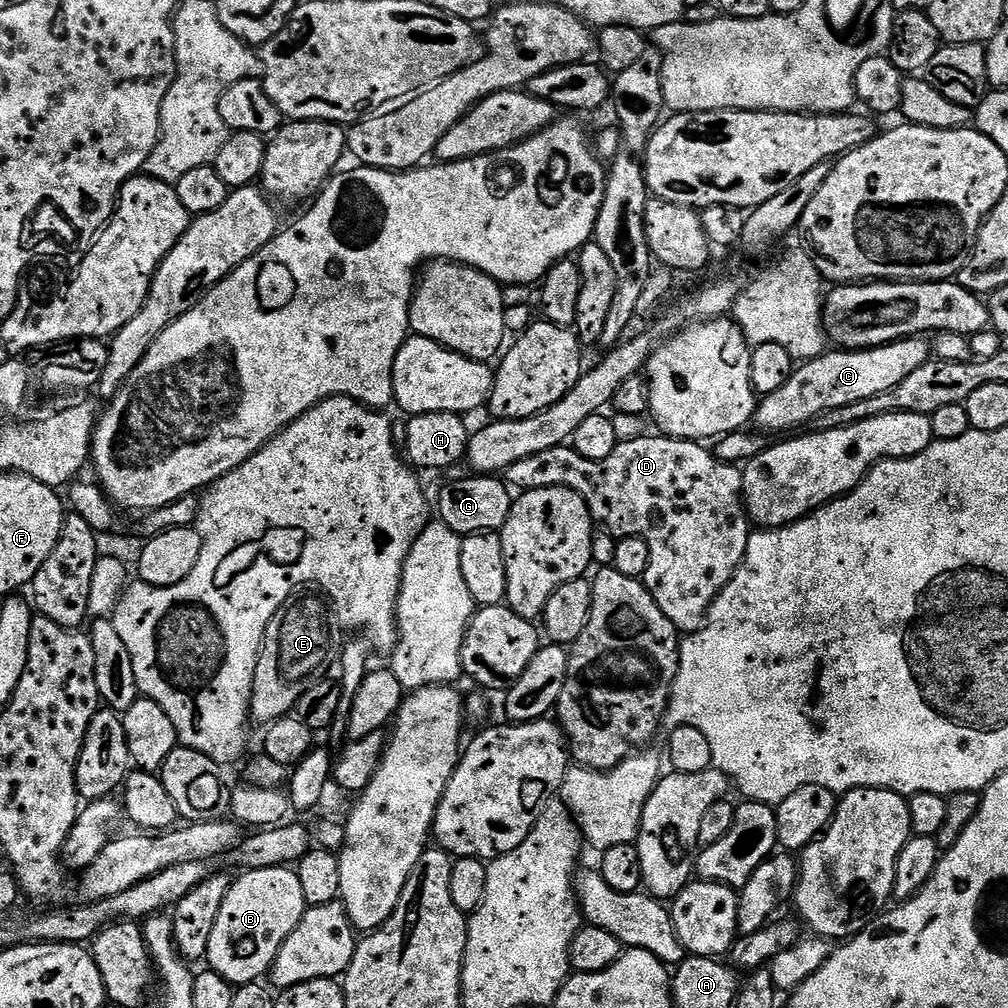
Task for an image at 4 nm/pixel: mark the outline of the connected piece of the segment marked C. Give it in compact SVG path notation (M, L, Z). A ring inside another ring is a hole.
M910 336L907 340L895 340L892 344L883 344L881 348L866 348L863 350L828 350L824 355L817 356L815 360L810 360L801 363L799 367L793 371L792 377L786 382L786 386L782 386L778 390L774 390L774 394L763 397L756 405L756 415L754 417L754 424L761 433L769 434L768 432L784 432L780 434L788 434L791 428L800 428L803 424L811 425L817 416L822 415L823 412L834 410L838 406L850 406L854 402L862 402L862 398L874 398L874 394L886 394L886 390L894 390L894 386L898 386L898 382L902 382L902 378L907 378L908 375L914 374L914 370L918 370L918 366L922 366L930 359L930 344L927 339L919 336Z

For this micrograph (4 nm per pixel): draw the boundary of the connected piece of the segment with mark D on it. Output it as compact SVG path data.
M641 434L632 440L621 440L617 443L614 454L605 460L591 460L582 458L576 449L571 446L561 446L554 450L542 450L542 454L534 454L530 458L522 458L522 462L514 462L503 472L502 476L513 489L520 492L529 492L539 488L569 488L579 494L586 502L588 513L592 515L593 521L597 525L603 526L612 536L619 538L621 536L640 536L650 546L650 566L646 566L646 574L642 577L644 585L650 590L654 602L658 602L658 610L674 622L677 633L691 634L704 625L708 618L708 611L712 609L712 603L720 596L720 591L725 588L732 580L732 575L738 570L742 558L746 554L746 546L750 535L750 517L748 509L744 507L744 473L735 464L727 464L719 460L711 451L708 452L703 443L694 440L675 440L672 436L655 434L648 436Z

